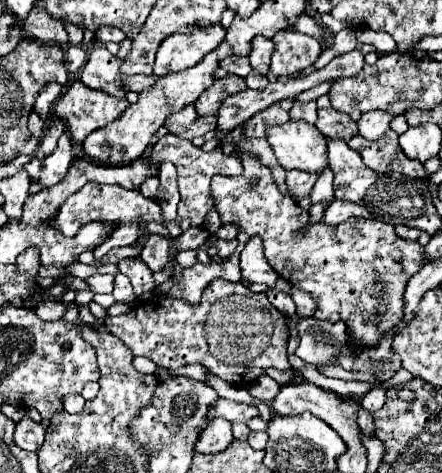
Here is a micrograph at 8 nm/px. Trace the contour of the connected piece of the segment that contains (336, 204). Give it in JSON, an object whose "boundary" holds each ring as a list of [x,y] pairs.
{"boundary":[[[332,200],[328,206],[326,206],[326,212],[324,212],[324,218],[322,222],[324,224],[330,224],[330,226],[336,226],[352,216],[358,216],[358,218],[372,218],[372,214],[362,208],[360,204],[354,204],[354,202],[348,202],[348,200]]]}

